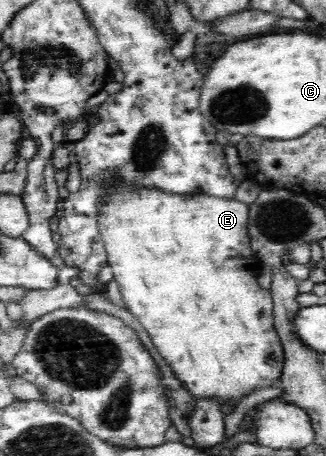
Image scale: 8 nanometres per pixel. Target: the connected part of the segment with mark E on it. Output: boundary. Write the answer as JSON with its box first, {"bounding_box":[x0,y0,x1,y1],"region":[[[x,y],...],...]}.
{"bounding_box":[96,177,285,404],"region":[[[108,177],[100,185],[101,196],[97,205],[96,225],[101,243],[104,243],[108,265],[112,268],[113,278],[117,281],[119,291],[127,309],[146,329],[160,357],[172,368],[174,376],[194,398],[216,398],[220,404],[240,402],[256,389],[279,386],[285,360],[285,350],[274,327],[273,299],[271,289],[264,289],[258,284],[258,277],[263,273],[252,248],[249,247],[248,211],[249,206],[235,198],[221,198],[204,195],[180,195],[168,193],[144,185],[125,183],[124,177]]]}

